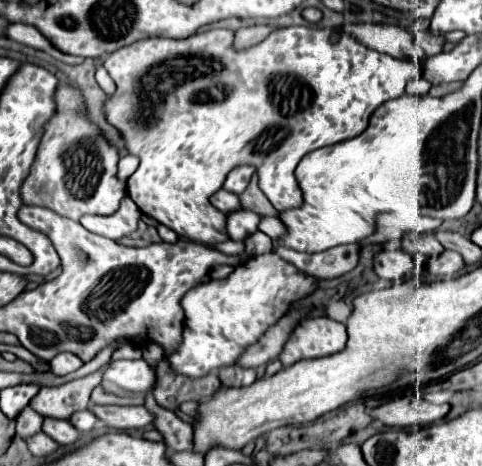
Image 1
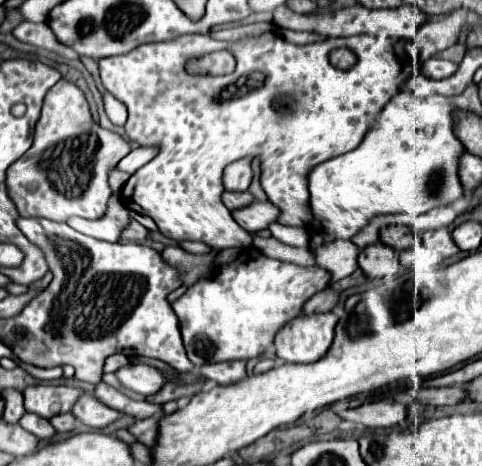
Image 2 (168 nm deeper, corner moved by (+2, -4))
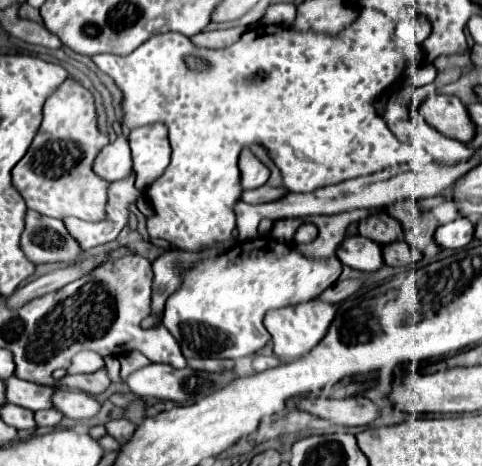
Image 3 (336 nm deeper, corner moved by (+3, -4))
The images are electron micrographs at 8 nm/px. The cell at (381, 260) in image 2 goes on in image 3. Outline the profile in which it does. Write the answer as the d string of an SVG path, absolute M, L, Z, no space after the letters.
M360 235L346 237L340 243L340 247L336 249L336 257L344 265L358 269L358 271L366 271L366 273L378 271L384 265L380 245L376 245L374 241L368 241L366 237L360 237Z

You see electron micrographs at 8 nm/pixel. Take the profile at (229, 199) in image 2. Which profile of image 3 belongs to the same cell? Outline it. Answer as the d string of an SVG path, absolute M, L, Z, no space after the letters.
M258 187L258 189L252 189L252 191L244 191L242 193L242 201L244 203L270 203L270 201L278 201L280 197L284 197L288 191L284 187Z

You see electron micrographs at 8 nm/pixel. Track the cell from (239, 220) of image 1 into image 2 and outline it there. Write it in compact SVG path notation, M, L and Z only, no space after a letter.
M269 201L265 203L251 203L243 209L237 209L231 213L233 219L249 233L257 233L261 229L265 229L269 223L273 223L279 215L279 209L275 205L271 205Z

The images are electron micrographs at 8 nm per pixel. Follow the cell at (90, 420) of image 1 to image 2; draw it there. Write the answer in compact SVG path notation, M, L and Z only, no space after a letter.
M63 413L63 415L55 415L53 419L49 419L51 425L59 431L59 433L67 433L75 429L75 417L71 413Z

